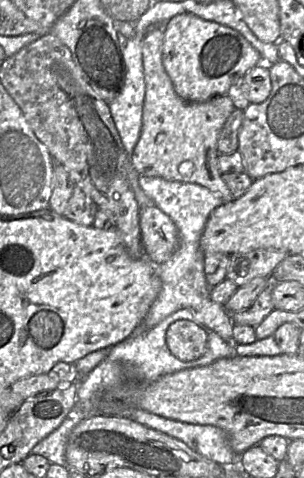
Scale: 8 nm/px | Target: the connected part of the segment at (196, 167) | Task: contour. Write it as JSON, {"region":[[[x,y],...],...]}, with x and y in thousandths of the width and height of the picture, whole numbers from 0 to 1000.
{"region":[[[533,61],[490,63],[470,84],[477,205],[464,280],[431,324],[434,347],[467,368],[651,385],[717,406],[737,425],[750,423],[766,412],[717,351],[714,295],[773,222],[747,199],[707,201],[671,213],[595,207],[536,138],[536,86]]]}

